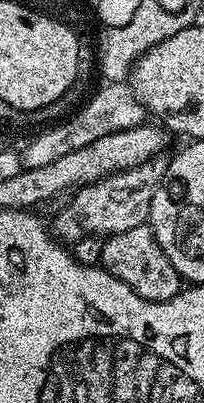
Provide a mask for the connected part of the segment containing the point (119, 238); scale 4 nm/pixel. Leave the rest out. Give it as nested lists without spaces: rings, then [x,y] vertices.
[[[147,223],[137,225],[137,229],[125,229],[125,233],[106,236],[99,263],[104,271],[117,277],[117,281],[125,281],[137,297],[150,303],[169,301],[180,293],[181,280],[177,269],[173,269],[173,261],[165,257],[161,245],[157,245],[157,237]]]

